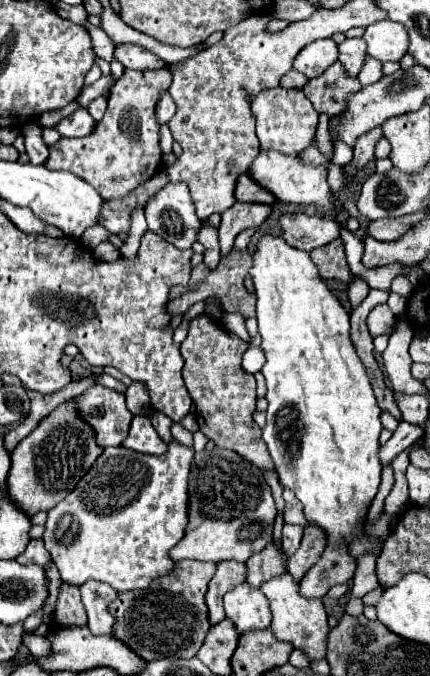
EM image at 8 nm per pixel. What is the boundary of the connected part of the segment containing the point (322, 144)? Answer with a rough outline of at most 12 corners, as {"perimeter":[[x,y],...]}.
{"perimeter":[[318,115],[316,143],[320,153],[332,157],[332,139],[328,133],[330,117]]}

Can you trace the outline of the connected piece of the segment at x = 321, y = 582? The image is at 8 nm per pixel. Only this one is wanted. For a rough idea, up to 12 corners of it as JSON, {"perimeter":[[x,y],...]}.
{"perimeter":[[326,547],[300,581],[300,595],[322,599],[354,577],[348,547]]}

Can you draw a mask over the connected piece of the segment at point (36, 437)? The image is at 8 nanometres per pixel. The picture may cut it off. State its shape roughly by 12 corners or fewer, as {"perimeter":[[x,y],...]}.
{"perimeter":[[66,401],[12,451],[8,497],[50,511],[102,447]]}

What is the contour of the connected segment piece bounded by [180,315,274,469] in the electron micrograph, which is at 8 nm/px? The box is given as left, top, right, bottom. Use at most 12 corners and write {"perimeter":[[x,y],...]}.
{"perimeter":[[208,315],[180,351],[200,431],[274,469],[252,421],[248,343]]}

